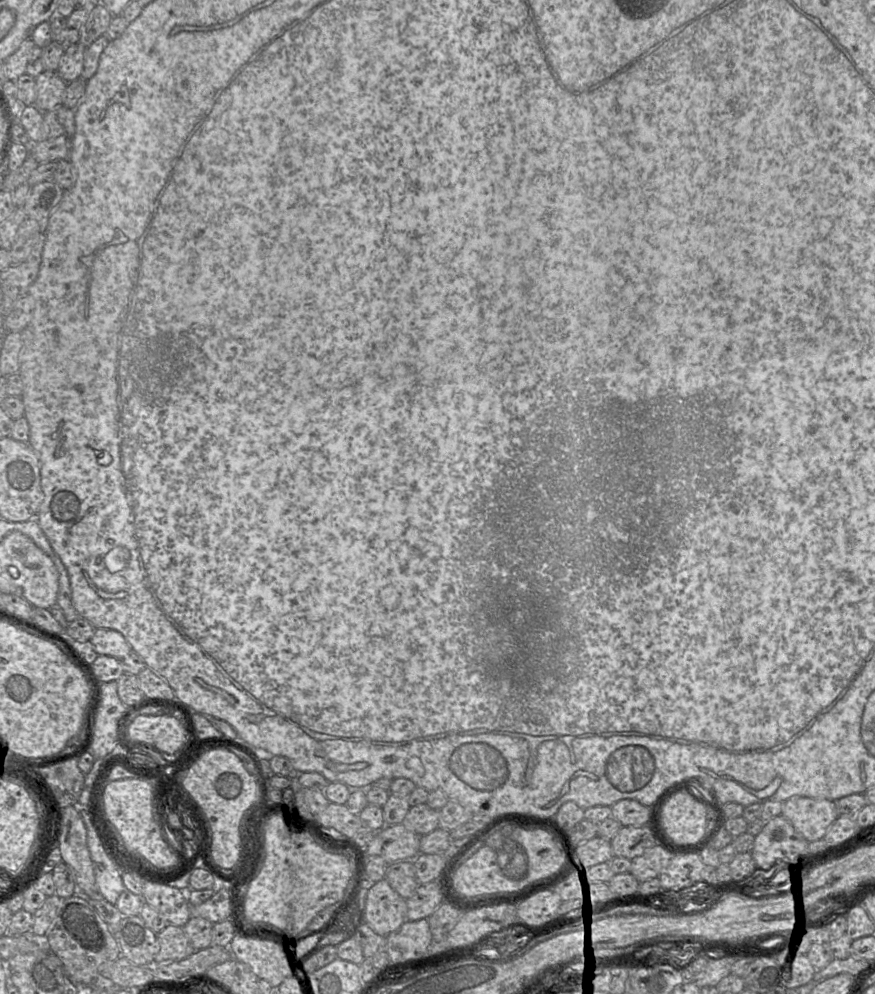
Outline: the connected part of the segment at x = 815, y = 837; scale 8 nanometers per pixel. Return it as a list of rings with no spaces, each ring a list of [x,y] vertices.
[[[792,797],[783,802],[782,816],[808,842],[820,841],[838,818],[835,801]]]

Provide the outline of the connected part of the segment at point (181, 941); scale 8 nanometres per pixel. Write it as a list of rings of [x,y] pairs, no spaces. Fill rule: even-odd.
[[[168,925],[157,934],[157,963],[182,960],[195,951],[183,927]]]

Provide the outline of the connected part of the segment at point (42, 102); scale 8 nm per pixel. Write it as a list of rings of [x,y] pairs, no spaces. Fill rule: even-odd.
[[[45,70],[36,77],[36,99],[34,105],[48,112],[63,105],[67,82],[57,71]]]

